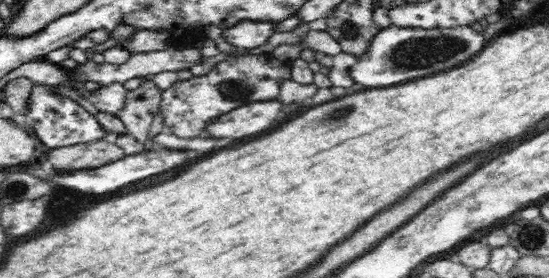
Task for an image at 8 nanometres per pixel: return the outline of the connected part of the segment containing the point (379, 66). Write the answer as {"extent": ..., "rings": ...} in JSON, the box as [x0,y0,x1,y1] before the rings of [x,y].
{"extent":[350,24,485,87],"rings":[[[392,24],[381,28],[372,37],[368,52],[358,57],[358,62],[351,67],[350,74],[355,83],[367,87],[387,87],[397,85],[419,75],[435,75],[443,69],[456,68],[459,63],[471,59],[483,49],[485,36],[471,26],[457,28],[423,28],[401,27]]]}

